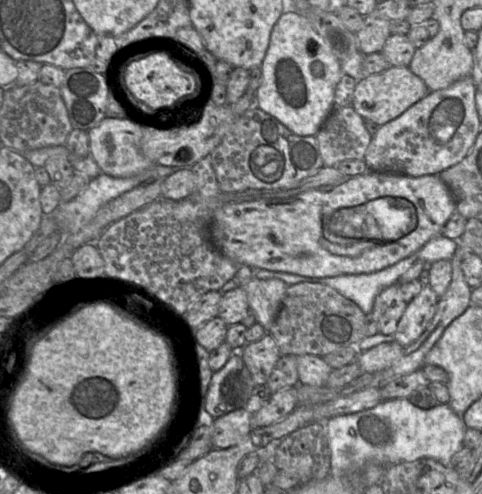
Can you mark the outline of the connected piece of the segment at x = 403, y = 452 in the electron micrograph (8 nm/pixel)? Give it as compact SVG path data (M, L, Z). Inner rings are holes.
M408 398L382 401L373 408L353 414L332 417L325 422L331 452L330 476L341 478L368 461L388 466L432 458L445 465L460 451L466 427L462 417L448 404L437 404L431 409L421 409Z

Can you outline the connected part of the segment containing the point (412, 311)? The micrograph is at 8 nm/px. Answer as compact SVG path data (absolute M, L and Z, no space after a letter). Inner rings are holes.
M430 285L423 286L420 293L406 307L398 322L395 341L404 348L414 343L426 330L438 306L438 295Z

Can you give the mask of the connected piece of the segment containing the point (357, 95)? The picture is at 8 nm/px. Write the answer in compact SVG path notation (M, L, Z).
M390 67L382 73L357 80L352 107L364 120L382 126L399 117L412 105L424 98L429 89L409 67Z

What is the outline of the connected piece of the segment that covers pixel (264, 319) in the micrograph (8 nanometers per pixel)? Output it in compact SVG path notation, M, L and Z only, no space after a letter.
M252 277L241 286L247 293L249 307L253 310L256 321L268 333L278 315L289 285L276 278L263 280Z

